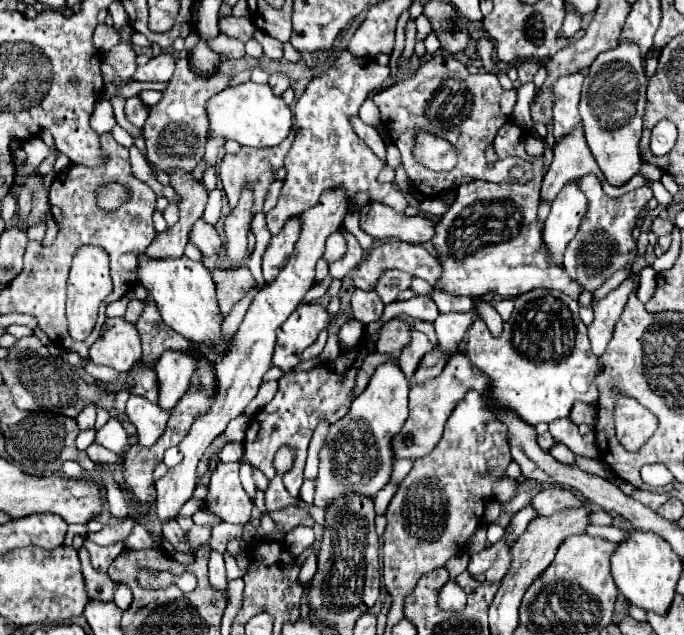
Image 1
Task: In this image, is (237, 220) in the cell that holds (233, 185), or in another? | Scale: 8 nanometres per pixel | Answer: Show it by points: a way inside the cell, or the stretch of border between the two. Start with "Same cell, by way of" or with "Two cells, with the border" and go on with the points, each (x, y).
Two cells, with the border (232, 209), (238, 206), (242, 191), (245, 188), (251, 188), (254, 200), (254, 206), (252, 207), (253, 215)

